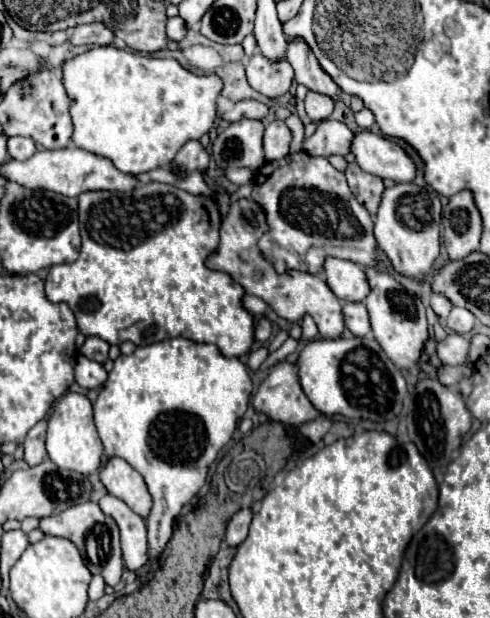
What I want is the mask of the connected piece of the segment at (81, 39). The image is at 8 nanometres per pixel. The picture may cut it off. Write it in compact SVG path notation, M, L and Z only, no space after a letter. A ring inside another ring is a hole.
M99 22L93 24L83 24L75 28L75 34L71 36L71 44L87 44L87 46L105 46L111 44L115 38L115 34Z

